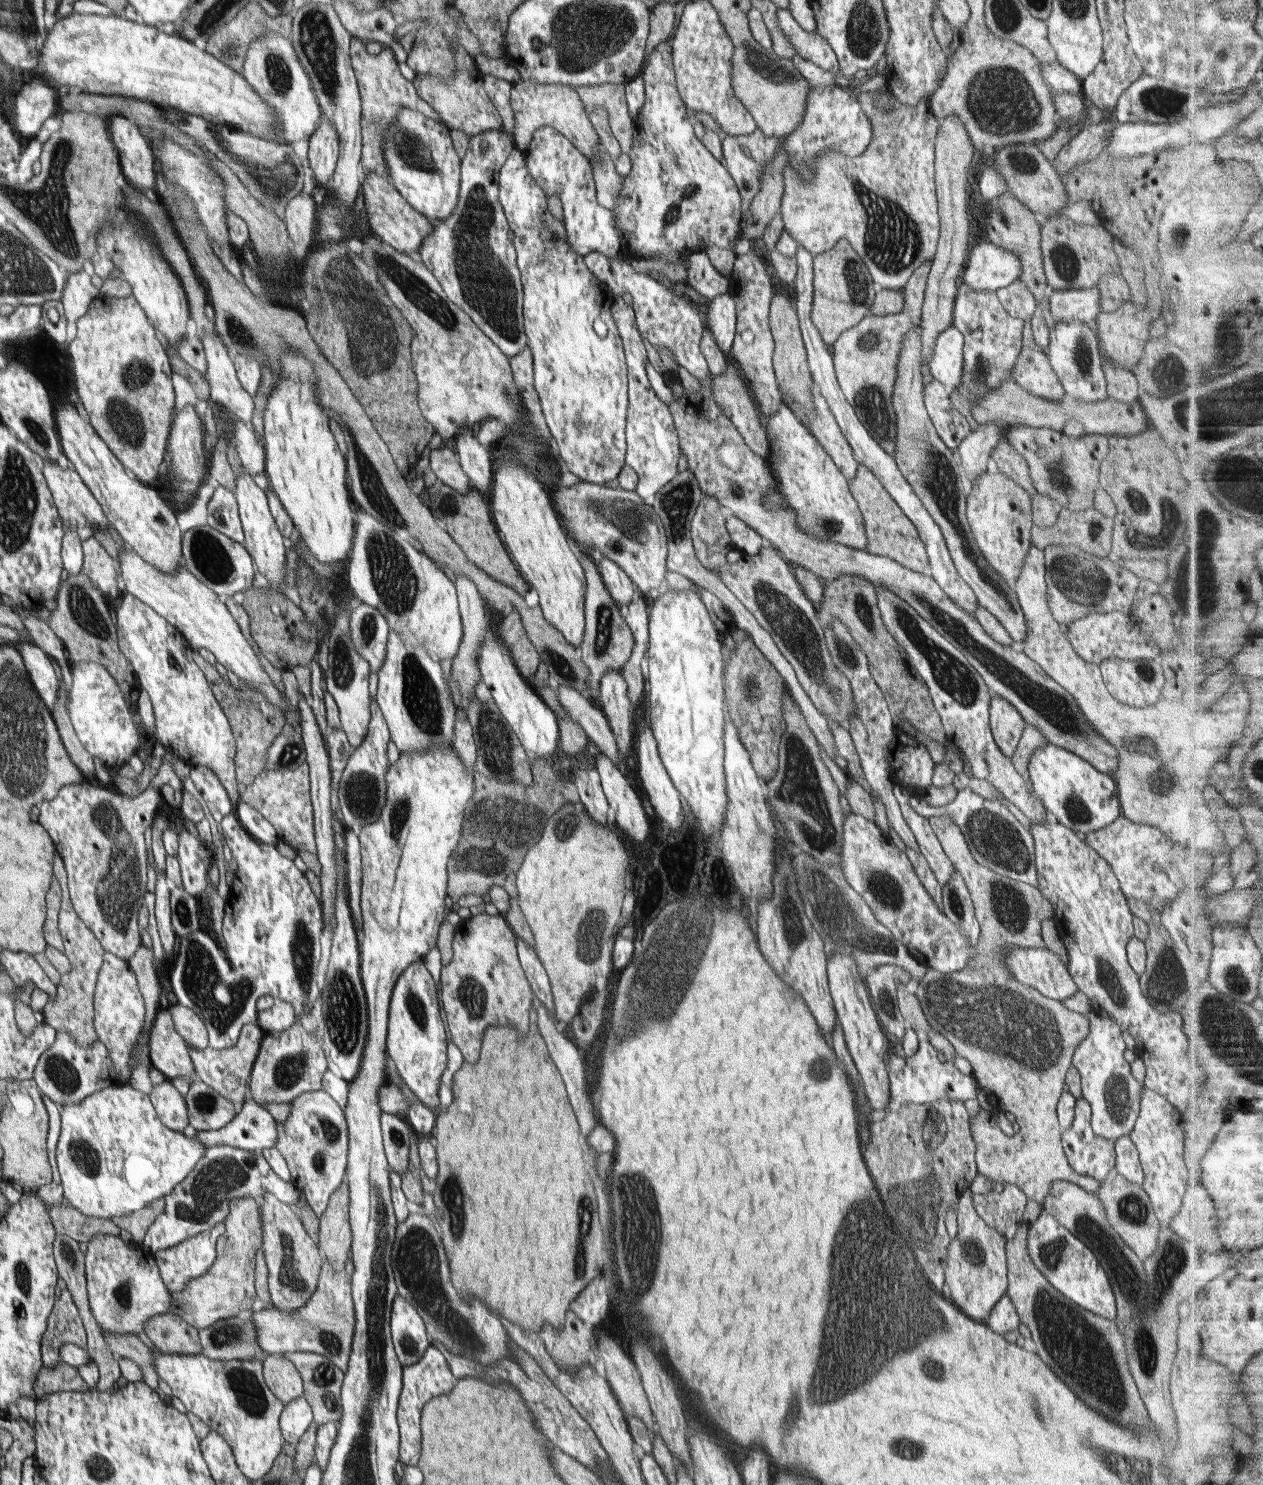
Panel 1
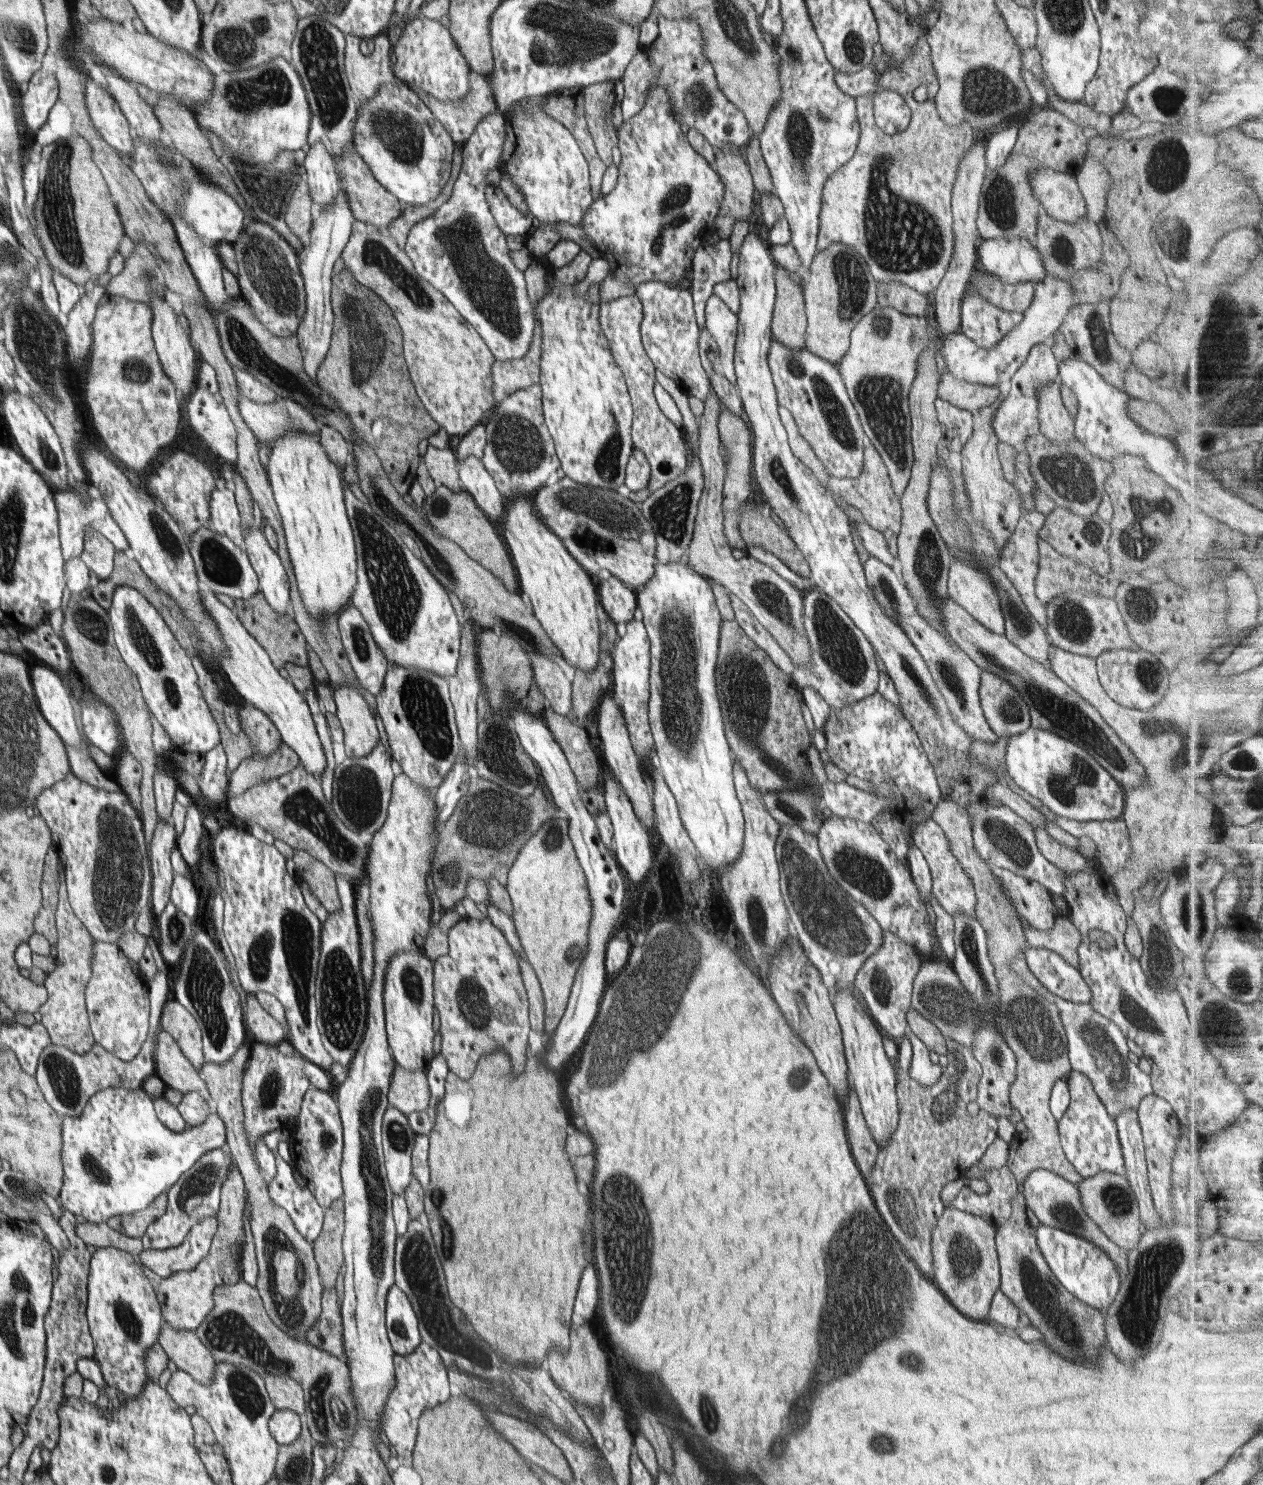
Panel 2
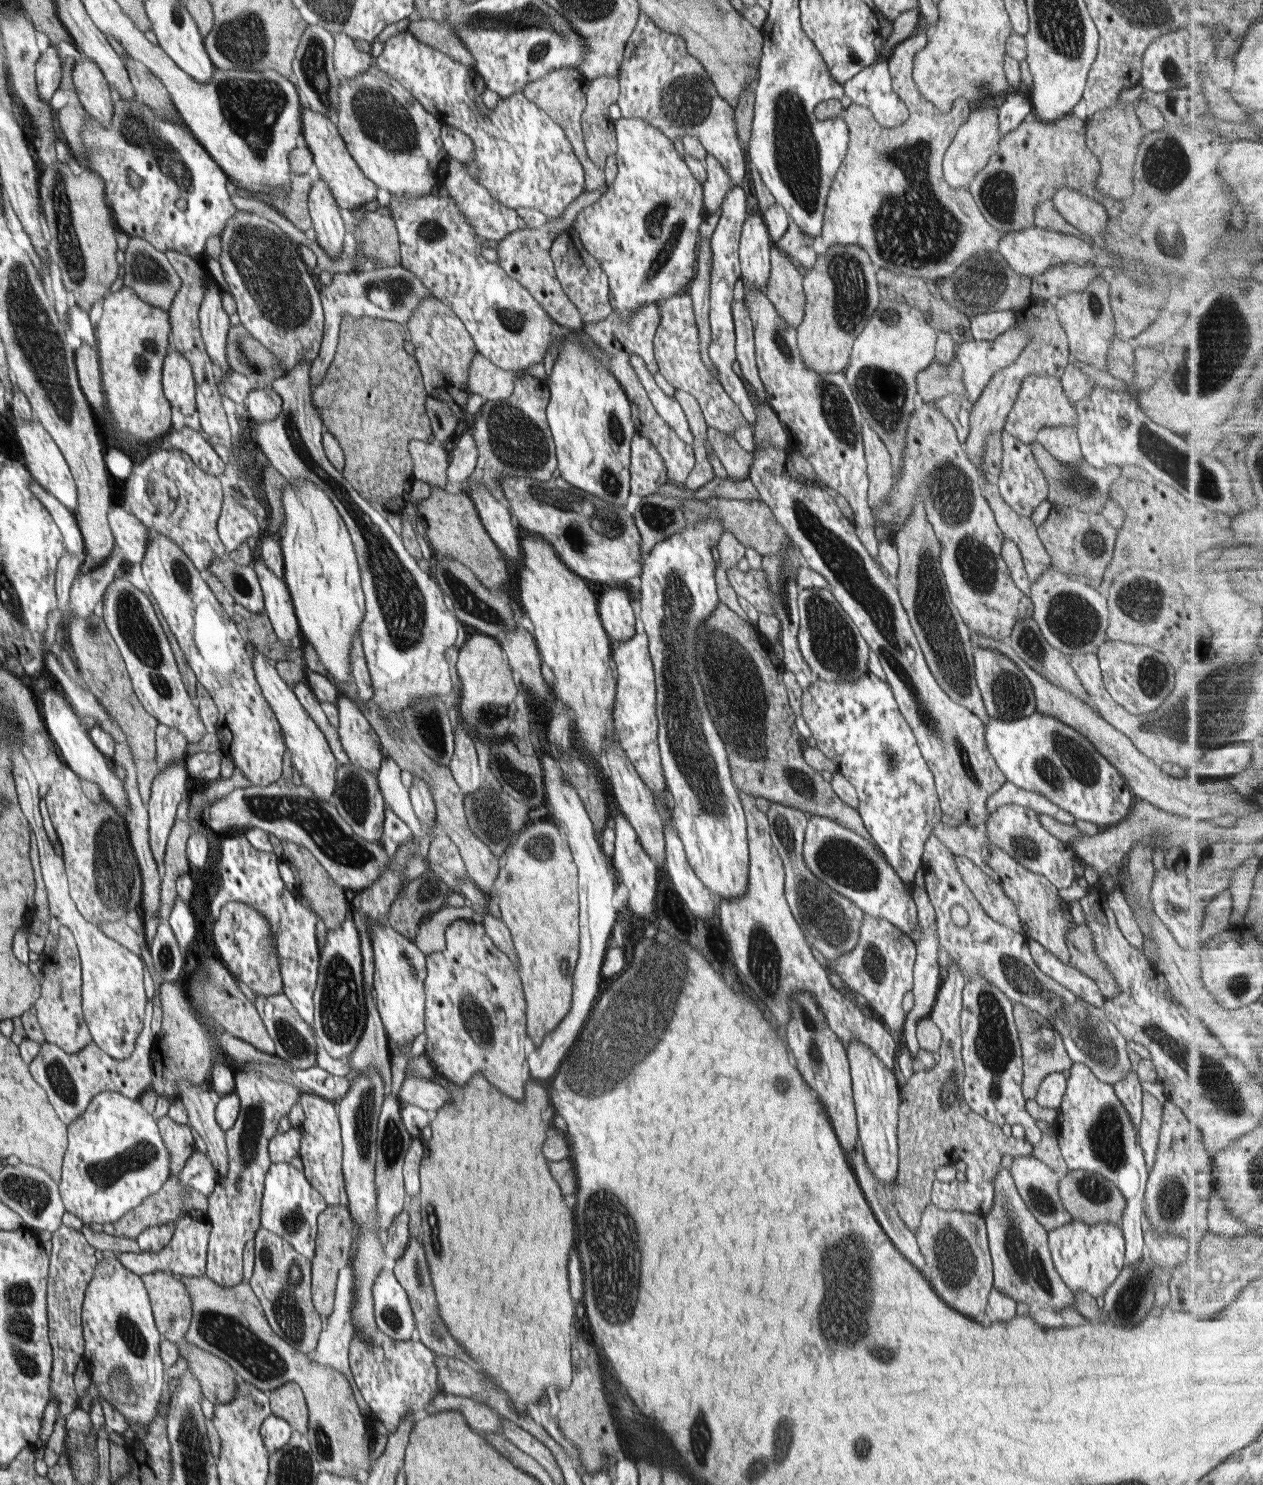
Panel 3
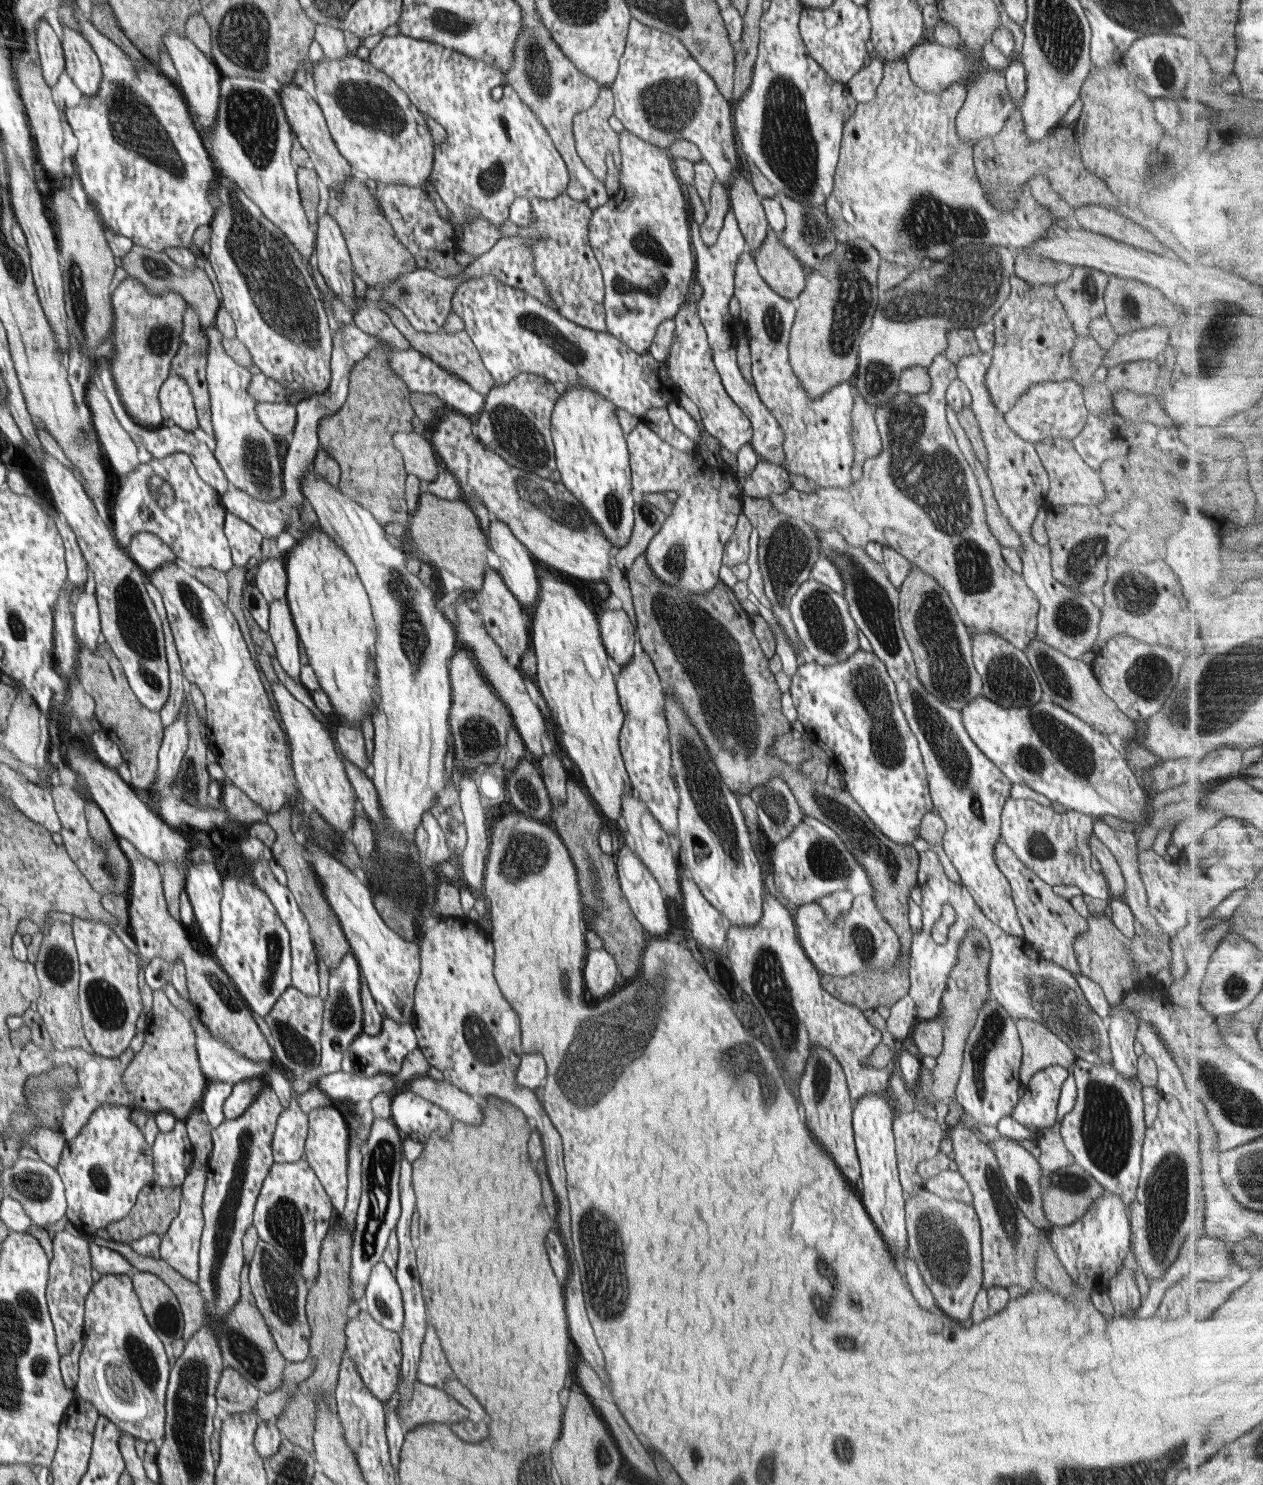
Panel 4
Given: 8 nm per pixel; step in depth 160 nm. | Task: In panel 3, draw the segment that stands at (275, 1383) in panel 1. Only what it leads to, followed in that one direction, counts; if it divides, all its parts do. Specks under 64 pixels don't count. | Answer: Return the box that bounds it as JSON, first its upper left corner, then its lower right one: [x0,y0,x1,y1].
[268,1383,309,1434]

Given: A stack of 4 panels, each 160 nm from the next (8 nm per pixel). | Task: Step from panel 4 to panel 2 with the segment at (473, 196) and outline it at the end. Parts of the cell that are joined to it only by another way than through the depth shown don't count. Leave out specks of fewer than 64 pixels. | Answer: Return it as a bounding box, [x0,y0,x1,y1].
[394,18,596,226]

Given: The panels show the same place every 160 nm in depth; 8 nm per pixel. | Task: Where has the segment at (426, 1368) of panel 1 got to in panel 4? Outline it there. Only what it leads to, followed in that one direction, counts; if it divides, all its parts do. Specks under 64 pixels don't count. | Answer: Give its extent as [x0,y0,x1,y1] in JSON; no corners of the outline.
[344,1307,402,1403]

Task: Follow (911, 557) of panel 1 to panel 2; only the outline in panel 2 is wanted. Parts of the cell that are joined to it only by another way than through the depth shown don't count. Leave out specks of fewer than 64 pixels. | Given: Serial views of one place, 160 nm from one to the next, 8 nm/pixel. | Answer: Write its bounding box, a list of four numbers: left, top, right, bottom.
[826,441,902,558]

